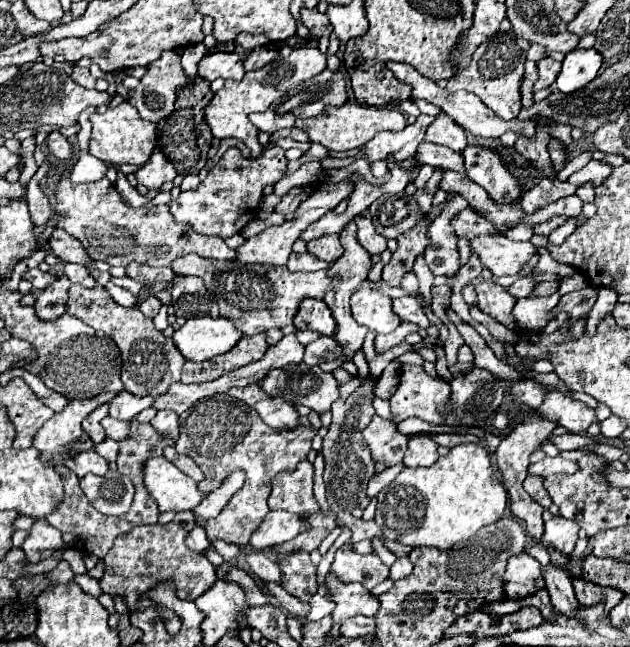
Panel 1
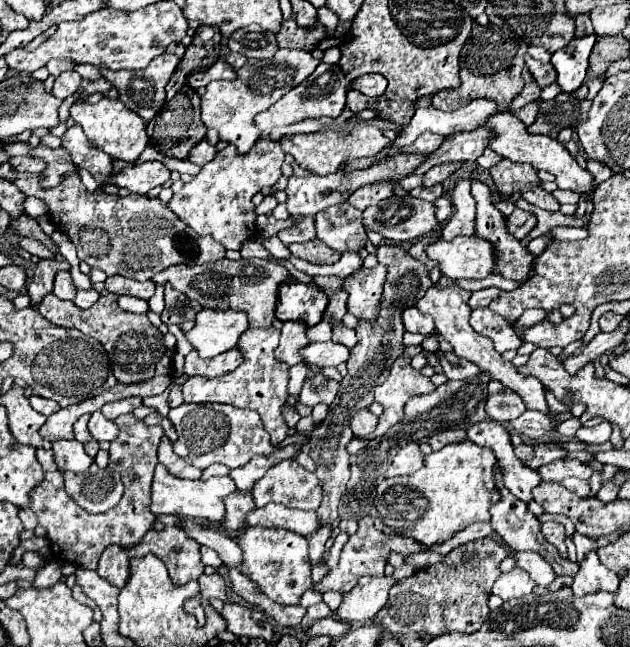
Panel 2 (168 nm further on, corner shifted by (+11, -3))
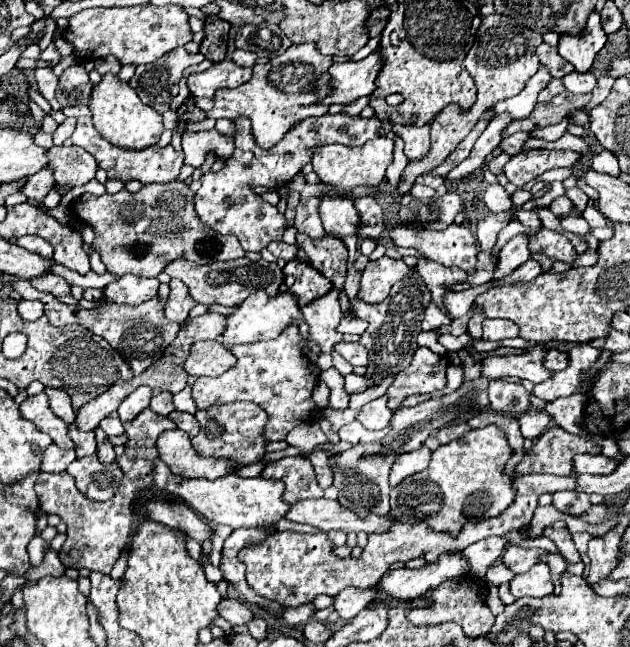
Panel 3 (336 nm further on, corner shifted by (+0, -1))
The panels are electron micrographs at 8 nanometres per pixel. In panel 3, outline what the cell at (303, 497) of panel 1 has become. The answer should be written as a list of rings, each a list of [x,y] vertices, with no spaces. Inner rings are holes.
[[[282,458],[278,462],[270,462],[262,470],[264,478],[276,478],[286,484],[284,500],[288,504],[296,504],[306,498],[320,498],[324,490],[318,486],[314,468],[308,458]]]

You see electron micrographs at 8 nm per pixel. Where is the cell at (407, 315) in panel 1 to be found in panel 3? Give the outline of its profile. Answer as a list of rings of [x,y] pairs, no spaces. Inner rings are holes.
[[[430,304],[424,312],[424,320],[422,320],[422,330],[436,330],[440,326],[448,326],[452,320],[448,314],[444,314],[440,310],[440,306],[436,304]]]

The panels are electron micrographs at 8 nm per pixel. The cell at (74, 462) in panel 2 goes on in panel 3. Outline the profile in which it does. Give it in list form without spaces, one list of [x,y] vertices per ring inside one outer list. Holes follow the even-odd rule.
[[[76,424],[70,426],[70,438],[76,444],[76,456],[84,458],[90,454],[96,454],[96,438],[94,432],[82,432],[76,428]]]

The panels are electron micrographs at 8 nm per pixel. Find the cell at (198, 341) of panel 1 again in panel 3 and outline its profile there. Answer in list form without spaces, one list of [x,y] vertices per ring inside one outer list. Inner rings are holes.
[[[254,292],[252,296],[248,296],[236,312],[232,312],[228,316],[228,326],[224,330],[224,334],[220,336],[220,342],[230,348],[234,344],[246,344],[246,342],[256,342],[256,340],[270,340],[282,334],[284,328],[296,324],[304,320],[300,306],[298,306],[298,298],[290,292],[278,292],[276,296],[268,296],[266,292]]]

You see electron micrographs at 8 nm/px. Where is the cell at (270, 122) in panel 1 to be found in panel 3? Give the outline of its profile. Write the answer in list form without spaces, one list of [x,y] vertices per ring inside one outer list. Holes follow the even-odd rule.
[[[374,50],[370,56],[358,62],[340,62],[330,68],[332,72],[332,94],[324,104],[348,104],[360,96],[368,96],[376,90],[376,76],[382,70],[382,54]]]

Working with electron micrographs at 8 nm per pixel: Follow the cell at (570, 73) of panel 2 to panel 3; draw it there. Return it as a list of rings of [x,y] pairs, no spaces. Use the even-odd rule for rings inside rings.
[[[594,10],[588,16],[586,28],[580,34],[562,34],[558,40],[558,52],[564,60],[574,64],[576,72],[588,72],[596,54],[606,44],[606,32],[600,24],[600,14]]]

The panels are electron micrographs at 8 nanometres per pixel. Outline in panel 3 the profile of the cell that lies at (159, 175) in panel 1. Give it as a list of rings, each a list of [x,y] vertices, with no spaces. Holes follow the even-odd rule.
[[[78,118],[76,130],[72,134],[72,144],[76,144],[76,146],[84,148],[86,152],[90,152],[96,158],[98,166],[108,172],[108,178],[118,178],[122,182],[128,182],[128,180],[138,180],[142,184],[172,182],[172,180],[178,178],[180,168],[184,164],[184,152],[178,152],[172,146],[166,146],[166,148],[150,146],[150,148],[144,148],[144,150],[116,148],[114,144],[104,140],[104,136],[100,136],[100,132],[96,132],[96,128],[92,124],[92,118]]]

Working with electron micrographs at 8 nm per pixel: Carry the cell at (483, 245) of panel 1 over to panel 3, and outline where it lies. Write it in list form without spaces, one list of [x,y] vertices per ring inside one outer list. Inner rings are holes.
[[[400,224],[390,230],[390,238],[396,246],[416,248],[422,256],[440,264],[458,266],[464,272],[472,272],[476,266],[476,238],[466,226],[450,224],[446,230],[434,232]]]

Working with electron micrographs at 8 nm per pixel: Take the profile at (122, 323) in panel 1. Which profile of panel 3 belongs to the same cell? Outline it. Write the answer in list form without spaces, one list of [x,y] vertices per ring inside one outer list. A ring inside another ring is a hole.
[[[12,280],[12,290],[16,290],[24,300],[40,300],[44,304],[46,316],[50,320],[52,326],[66,326],[66,324],[80,324],[86,330],[102,336],[114,350],[118,350],[124,360],[130,364],[130,368],[134,370],[134,374],[142,374],[148,366],[152,366],[158,356],[164,354],[166,346],[178,336],[182,324],[176,322],[168,322],[164,316],[164,308],[160,306],[160,298],[152,298],[140,306],[120,306],[120,304],[106,304],[106,306],[98,306],[92,310],[86,310],[82,306],[68,306],[68,304],[60,304],[60,300],[56,300],[54,296],[48,296],[44,292],[36,292],[36,288],[32,288],[30,282],[26,280]]]

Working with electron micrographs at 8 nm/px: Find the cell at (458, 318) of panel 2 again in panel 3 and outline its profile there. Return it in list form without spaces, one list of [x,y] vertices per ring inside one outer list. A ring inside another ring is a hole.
[[[424,256],[418,258],[416,272],[422,276],[426,288],[430,290],[430,294],[432,294],[432,302],[438,304],[440,308],[444,308],[444,304],[442,304],[442,296],[446,294],[446,290],[442,288],[442,284],[454,284],[454,282],[464,280],[464,272],[460,272],[460,268],[444,266],[444,264],[432,262],[432,260],[424,258]]]

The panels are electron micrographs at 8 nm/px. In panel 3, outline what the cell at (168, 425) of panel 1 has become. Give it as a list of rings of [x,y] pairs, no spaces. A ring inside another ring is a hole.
[[[172,412],[168,418],[172,418],[172,420],[176,422],[176,426],[178,426],[180,430],[188,432],[192,438],[196,436],[196,432],[198,432],[198,422],[196,422],[196,418],[194,418],[192,414],[188,414],[188,412]]]

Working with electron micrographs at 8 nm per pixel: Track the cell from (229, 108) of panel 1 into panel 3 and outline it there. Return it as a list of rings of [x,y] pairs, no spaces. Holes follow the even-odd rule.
[[[314,42],[290,46],[282,56],[276,56],[266,64],[256,64],[250,82],[232,90],[218,90],[214,108],[206,112],[206,118],[234,120],[236,116],[248,116],[252,122],[252,134],[260,148],[272,148],[304,118],[328,112],[328,106],[322,104],[322,100],[330,94],[330,66],[332,56],[320,54]]]

